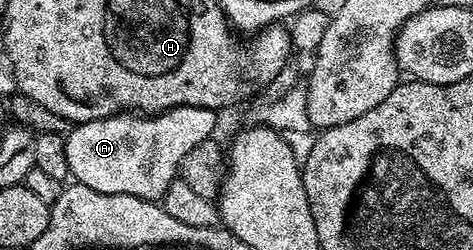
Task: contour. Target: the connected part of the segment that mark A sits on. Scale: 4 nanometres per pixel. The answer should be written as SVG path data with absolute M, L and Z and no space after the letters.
M184 109L165 110L162 114L152 116L142 116L137 112L126 112L110 118L76 123L72 132L64 135L70 175L80 185L95 188L95 192L139 196L146 200L164 199L167 188L173 183L173 179L178 177L183 156L187 152L191 152L191 148L195 148L197 142L202 142L211 134L209 122L205 119L208 117L201 116L198 122L193 122L189 127L185 127L181 123L185 114Z

